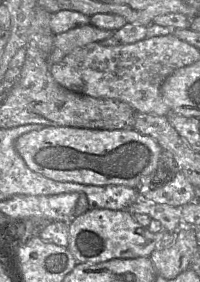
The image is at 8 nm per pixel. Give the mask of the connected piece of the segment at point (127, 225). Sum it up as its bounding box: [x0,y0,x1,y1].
[68,209,164,263]

